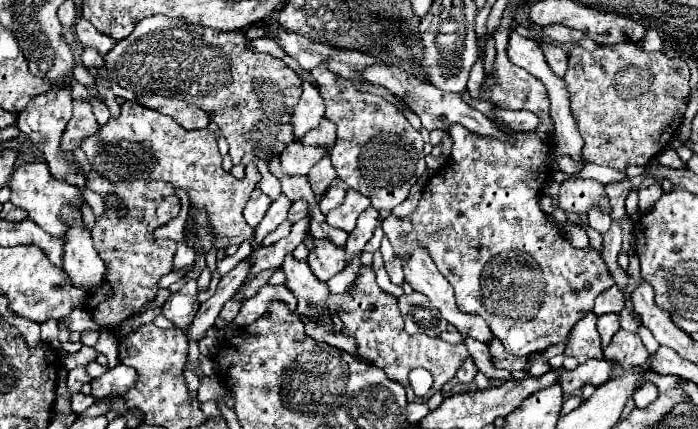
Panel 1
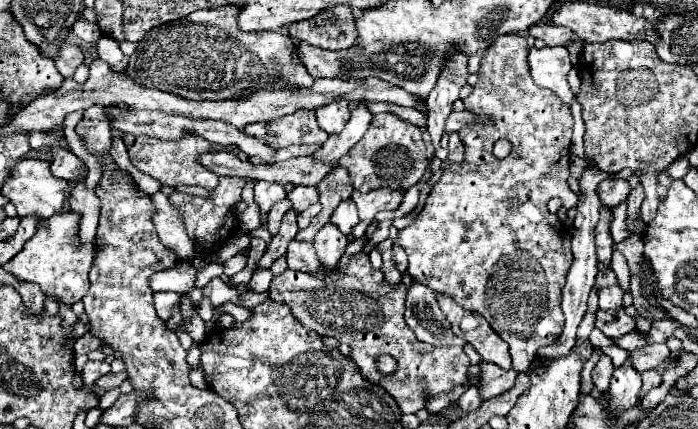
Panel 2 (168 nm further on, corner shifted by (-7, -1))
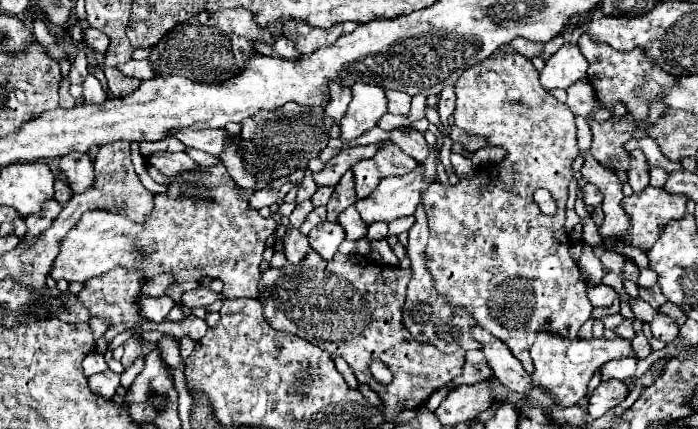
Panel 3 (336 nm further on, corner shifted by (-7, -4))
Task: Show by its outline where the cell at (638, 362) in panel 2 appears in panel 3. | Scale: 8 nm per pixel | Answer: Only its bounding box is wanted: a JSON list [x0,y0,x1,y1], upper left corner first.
[602,356,638,380]

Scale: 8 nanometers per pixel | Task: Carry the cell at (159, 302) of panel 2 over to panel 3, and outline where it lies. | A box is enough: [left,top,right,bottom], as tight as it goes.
[50,164,276,304]

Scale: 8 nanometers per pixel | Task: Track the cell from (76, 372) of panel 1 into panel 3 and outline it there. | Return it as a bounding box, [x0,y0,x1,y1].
[82,352,108,378]

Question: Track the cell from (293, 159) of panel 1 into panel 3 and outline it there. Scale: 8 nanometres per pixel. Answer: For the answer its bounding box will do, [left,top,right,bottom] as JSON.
[340,84,386,140]

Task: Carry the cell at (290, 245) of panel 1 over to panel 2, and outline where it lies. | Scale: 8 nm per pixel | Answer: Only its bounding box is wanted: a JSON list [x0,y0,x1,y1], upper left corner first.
[296,167,354,243]

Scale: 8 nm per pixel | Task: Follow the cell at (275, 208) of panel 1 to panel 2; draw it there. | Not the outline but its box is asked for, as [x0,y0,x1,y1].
[288,185,318,213]

